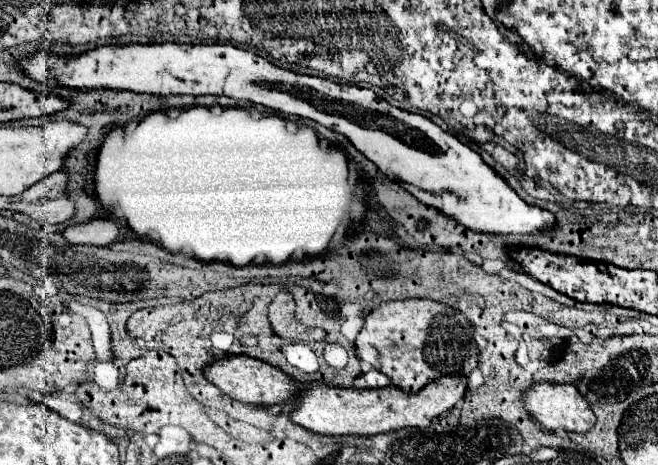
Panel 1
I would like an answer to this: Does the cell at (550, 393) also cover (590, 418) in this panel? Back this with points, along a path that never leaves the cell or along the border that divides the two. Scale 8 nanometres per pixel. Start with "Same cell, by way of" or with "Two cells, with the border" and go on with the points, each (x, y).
Same cell, by way of (565, 411)

